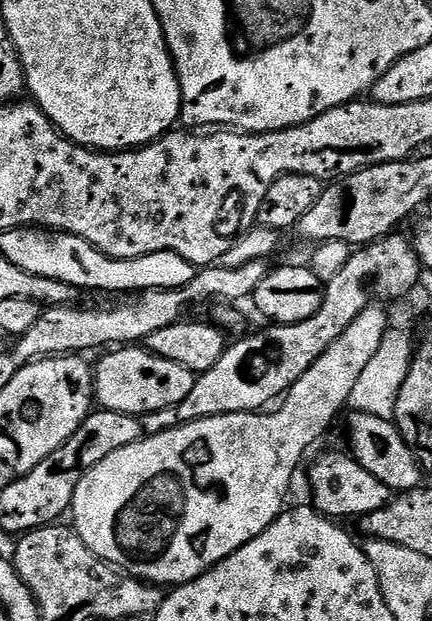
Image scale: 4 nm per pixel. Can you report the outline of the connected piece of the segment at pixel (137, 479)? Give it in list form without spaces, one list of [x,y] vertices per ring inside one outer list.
[[[373,305],[367,307],[358,317],[354,317],[350,329],[346,329],[346,333],[342,333],[342,337],[338,337],[338,341],[334,341],[334,345],[330,345],[330,349],[326,349],[326,353],[322,353],[322,357],[318,357],[318,361],[314,361],[314,365],[310,365],[310,369],[306,369],[306,373],[302,373],[302,377],[298,377],[298,381],[288,390],[286,398],[275,408],[277,411],[273,415],[247,411],[246,413],[206,417],[181,427],[175,427],[166,433],[158,433],[154,437],[143,439],[134,445],[126,445],[122,449],[110,453],[110,457],[106,457],[106,461],[94,465],[94,469],[90,469],[82,477],[70,508],[71,518],[76,518],[74,529],[82,537],[84,544],[98,558],[104,559],[113,567],[123,569],[127,574],[143,579],[145,583],[155,583],[165,589],[171,589],[179,587],[181,583],[194,581],[199,575],[205,575],[214,565],[218,565],[226,557],[230,557],[230,553],[242,549],[242,545],[246,545],[254,537],[258,537],[276,521],[281,511],[285,510],[284,498],[287,497],[288,490],[292,487],[292,478],[295,477],[296,470],[299,469],[300,462],[304,459],[304,454],[331,429],[332,422],[340,415],[340,410],[349,406],[348,398],[350,393],[354,393],[354,385],[357,383],[358,377],[362,377],[362,369],[366,369],[366,365],[373,359],[374,353],[378,351],[378,347],[382,343],[383,335],[390,328],[388,315],[384,310],[383,306]]]

